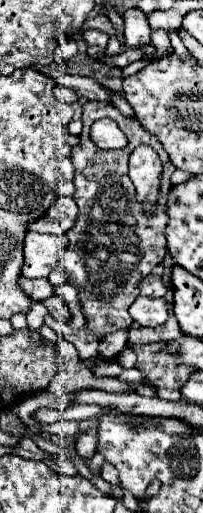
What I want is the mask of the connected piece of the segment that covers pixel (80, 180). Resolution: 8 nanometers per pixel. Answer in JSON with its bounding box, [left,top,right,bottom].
[60,100,176,336]

